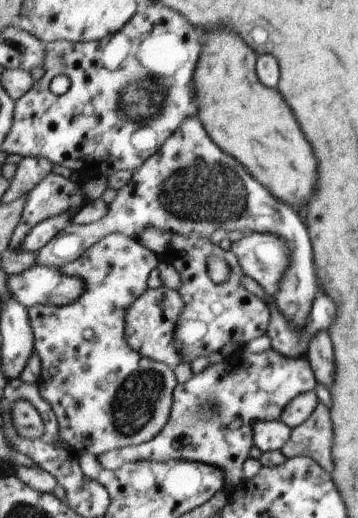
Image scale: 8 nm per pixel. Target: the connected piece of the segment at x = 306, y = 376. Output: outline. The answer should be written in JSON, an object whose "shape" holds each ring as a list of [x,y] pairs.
{"shape":[[[272,348],[261,353],[244,353],[244,358],[238,361],[224,359],[221,363],[210,364],[202,372],[194,373],[192,377],[177,385],[174,393],[173,413],[168,424],[156,438],[140,445],[132,445],[101,454],[98,460],[103,467],[110,470],[120,469],[122,464],[136,461],[198,461],[223,469],[228,474],[227,491],[236,488],[243,479],[244,460],[249,458],[250,450],[255,446],[255,426],[262,421],[278,421],[290,401],[306,391],[314,391],[317,378],[311,362],[306,357],[294,358],[280,354]]]}

